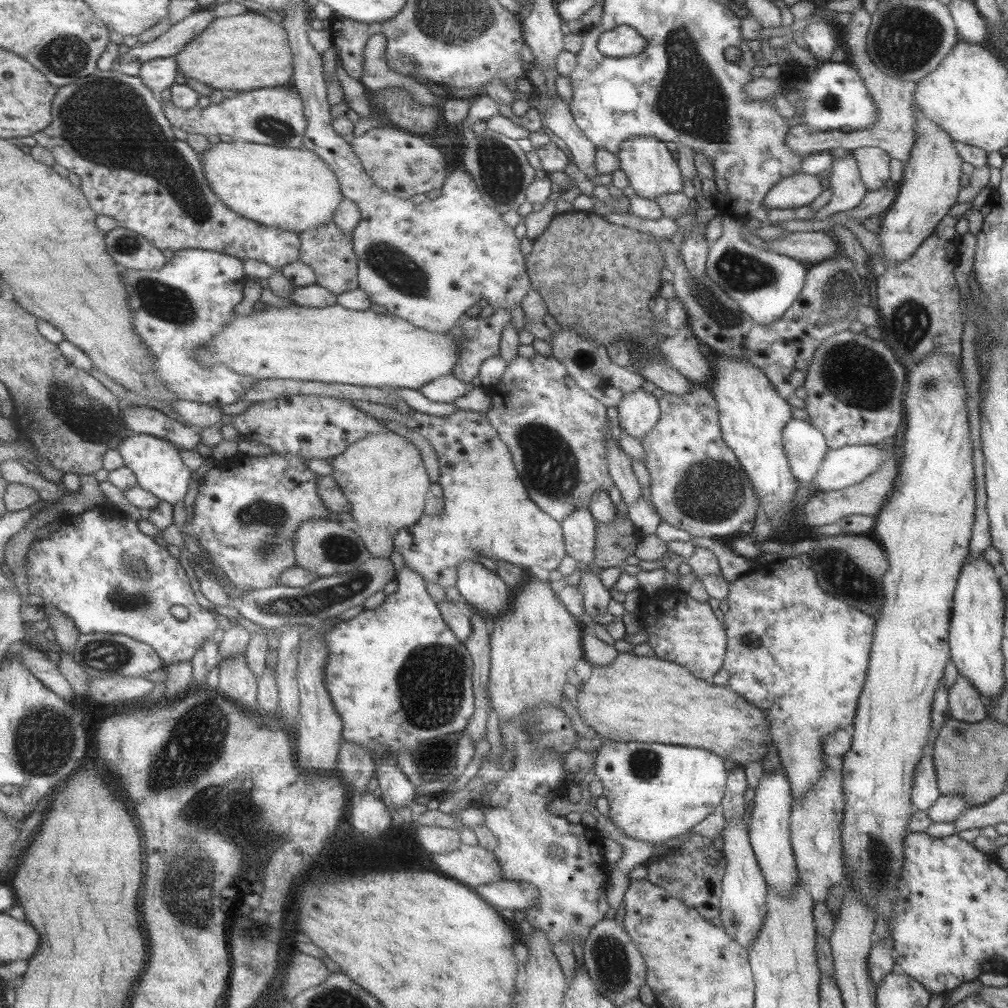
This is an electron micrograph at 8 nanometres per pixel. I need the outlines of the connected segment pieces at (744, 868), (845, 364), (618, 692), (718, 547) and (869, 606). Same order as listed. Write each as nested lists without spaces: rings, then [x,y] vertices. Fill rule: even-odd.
[[[744,819],[726,821],[722,832],[723,855],[727,860],[726,872],[723,878],[723,893],[721,896],[722,928],[742,947],[748,950],[756,940],[758,933],[767,917],[767,882],[762,869],[757,863],[751,842],[749,829]]]
[[[850,330],[827,338],[814,353],[804,388],[807,390],[806,410],[811,422],[827,440],[830,449],[846,445],[876,445],[890,440],[902,424],[902,399],[905,398],[908,370],[884,340]]]
[[[619,652],[614,662],[606,666],[592,665],[592,674],[582,685],[578,695],[580,716],[586,725],[592,726],[599,736],[615,741],[638,741],[693,746],[712,751],[724,760],[735,764],[750,764],[764,760],[770,748],[775,746],[767,714],[728,685],[718,686],[696,678],[680,666],[662,658],[636,656],[633,652]]]
[[[691,536],[694,546],[708,548],[718,559],[722,576],[729,584],[750,571],[750,566],[744,556],[739,556],[717,538]]]
[[[844,535],[820,537],[814,546],[814,550],[808,554],[812,558],[812,570],[817,572],[818,586],[835,598],[848,605],[862,610],[867,615],[878,617],[884,603],[883,578],[888,573],[888,560],[886,552],[877,541],[870,540],[864,535]]]

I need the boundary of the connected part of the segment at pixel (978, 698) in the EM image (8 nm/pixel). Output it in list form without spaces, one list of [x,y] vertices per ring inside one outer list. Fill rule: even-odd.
[[[961,674],[949,690],[948,700],[951,715],[956,720],[979,723],[989,714],[981,693]]]

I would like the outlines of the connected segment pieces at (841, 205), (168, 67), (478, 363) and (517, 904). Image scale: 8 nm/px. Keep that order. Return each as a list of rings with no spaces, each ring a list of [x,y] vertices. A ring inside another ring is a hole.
[[[850,154],[848,157],[836,158],[830,169],[832,169],[832,177],[828,179],[832,196],[828,208],[822,207],[820,210],[822,216],[856,208],[868,192],[862,183],[856,157]]]
[[[158,58],[144,64],[141,78],[154,90],[154,93],[160,94],[180,82],[183,73],[178,58]]]
[[[498,310],[492,318],[478,316],[465,317],[458,330],[463,340],[461,364],[457,366],[455,375],[472,386],[484,363],[501,352],[504,329],[512,323],[512,310]]]
[[[508,878],[483,884],[475,890],[500,910],[510,908],[529,912],[529,908],[534,908],[542,896],[536,883]]]

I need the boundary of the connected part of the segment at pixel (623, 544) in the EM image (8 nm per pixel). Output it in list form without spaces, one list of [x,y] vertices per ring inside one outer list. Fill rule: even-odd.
[[[617,513],[615,520],[608,525],[598,524],[594,546],[594,567],[604,570],[611,567],[622,567],[624,558],[634,554],[638,544],[636,528],[628,517]]]

